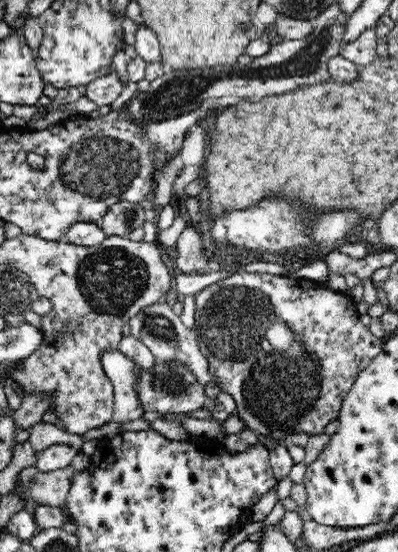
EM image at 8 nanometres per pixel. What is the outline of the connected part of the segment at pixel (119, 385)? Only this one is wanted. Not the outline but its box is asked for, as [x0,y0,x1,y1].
[100,349,145,423]

